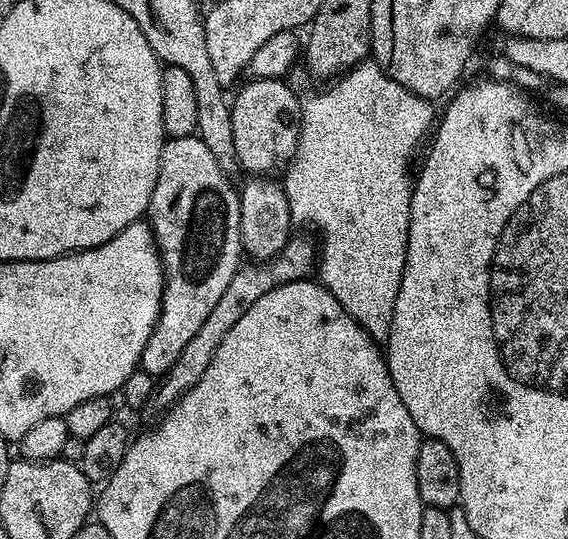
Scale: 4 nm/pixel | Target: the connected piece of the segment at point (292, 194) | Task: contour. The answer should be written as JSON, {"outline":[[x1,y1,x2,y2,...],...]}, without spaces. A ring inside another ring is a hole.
{"outline":[[364,61,352,67,350,71,338,76,330,84,328,91,319,91,316,95,304,98,301,103,303,111,302,122,305,124,305,139,307,135,307,171,291,171,284,179,281,179,281,186,287,195,291,218,296,224,312,223,317,230,323,234,321,239,321,250,317,255,317,279,323,286,329,288,333,297,360,323,367,331,367,334,375,337,388,330,391,322,391,314,395,312,395,302,399,286,403,280,403,270,407,260,407,242,409,241,409,221,411,220,411,189,413,186,413,167,411,171,411,158,415,155,415,150,419,147,419,142,423,138,428,138,433,124,437,119,437,111,434,111,432,100,422,99,419,95,414,95,409,89,397,85,393,77,389,77,380,69,378,63,374,61]]}

